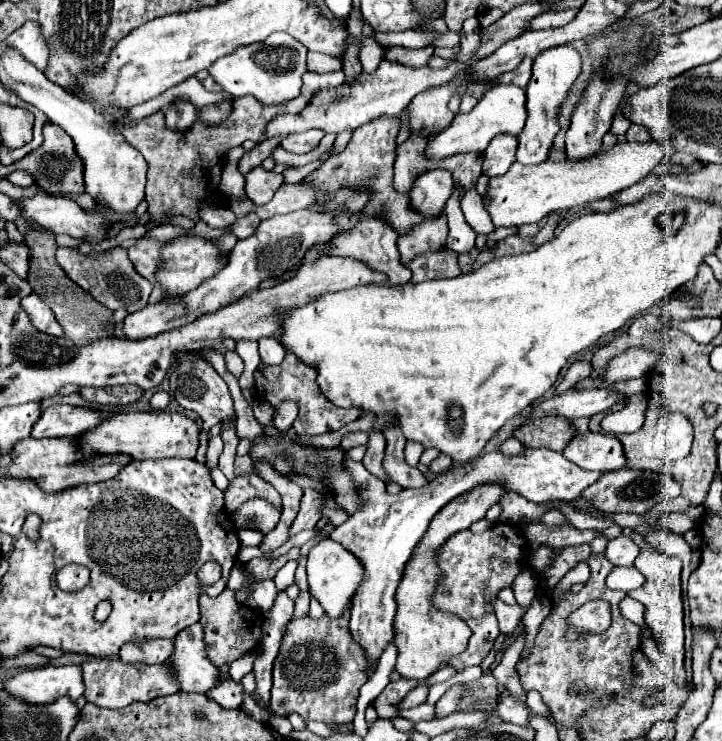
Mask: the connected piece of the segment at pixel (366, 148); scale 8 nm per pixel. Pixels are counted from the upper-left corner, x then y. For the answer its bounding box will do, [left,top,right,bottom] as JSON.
[306,116,424,232]

